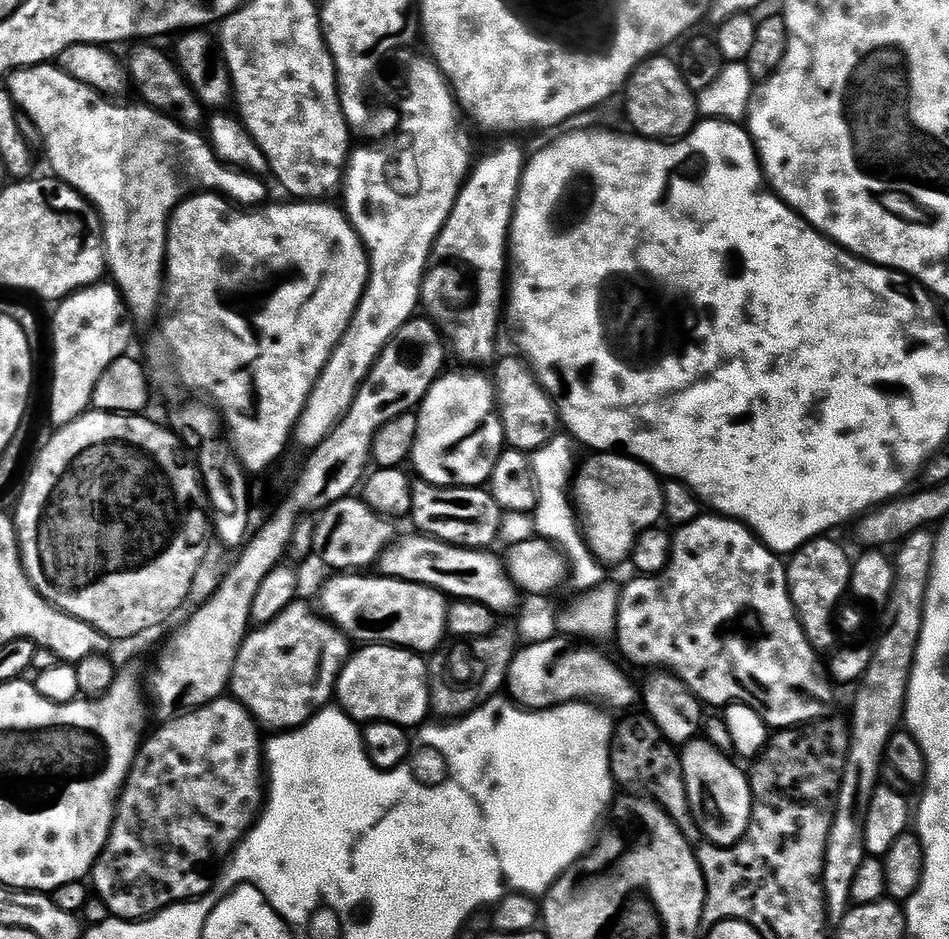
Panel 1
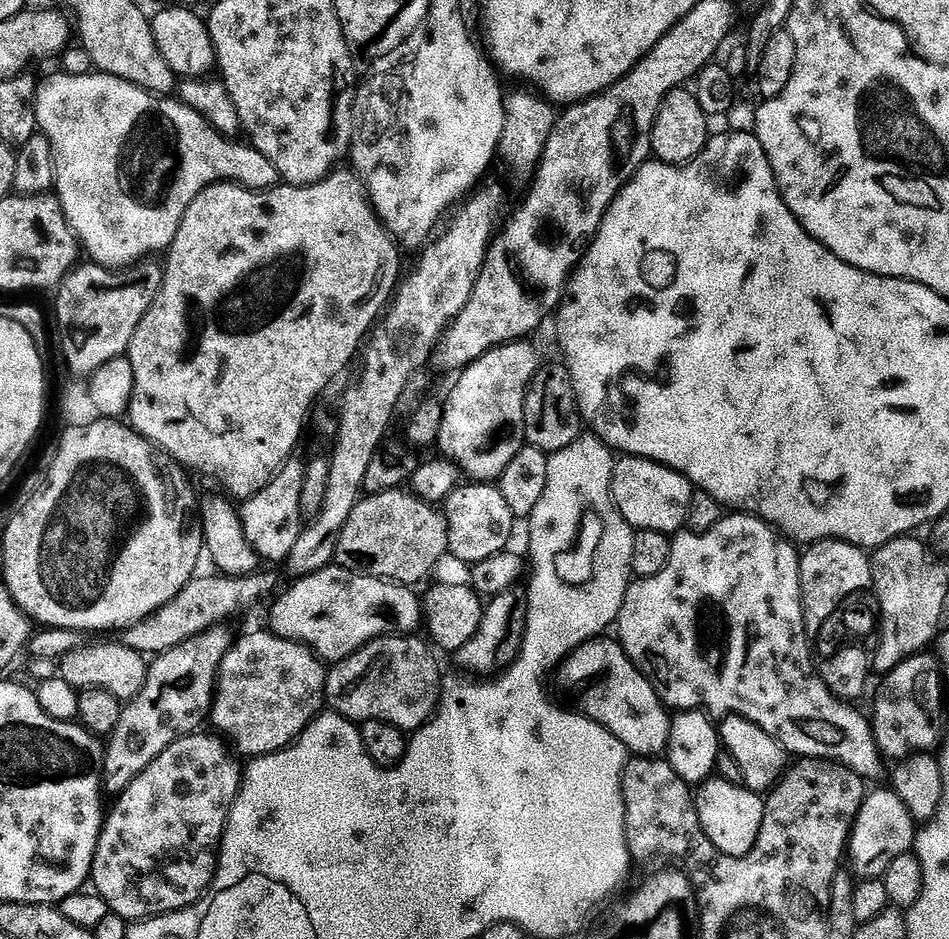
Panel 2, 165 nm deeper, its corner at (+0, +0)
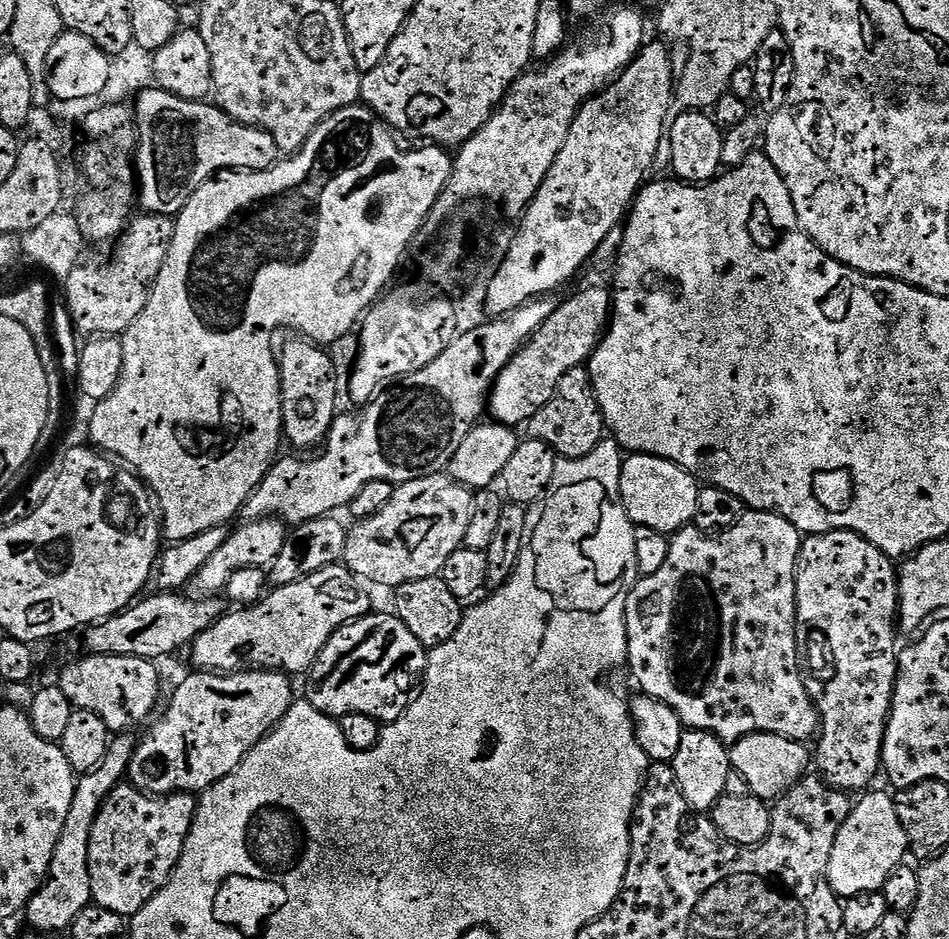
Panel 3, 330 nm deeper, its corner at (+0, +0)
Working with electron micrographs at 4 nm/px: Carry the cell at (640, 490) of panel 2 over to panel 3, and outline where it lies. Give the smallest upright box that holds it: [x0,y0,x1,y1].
[620,454,701,534]

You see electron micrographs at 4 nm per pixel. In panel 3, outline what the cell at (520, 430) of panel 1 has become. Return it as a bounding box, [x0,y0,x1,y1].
[526,366,606,462]

